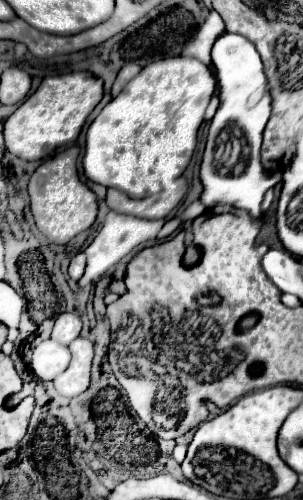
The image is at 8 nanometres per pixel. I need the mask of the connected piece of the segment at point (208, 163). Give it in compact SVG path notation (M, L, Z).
M240 34L220 36L212 48L212 66L220 86L220 106L210 122L208 140L200 164L204 206L234 206L248 210L252 218L260 218L262 198L268 188L282 180L280 172L266 172L260 164L262 132L270 118L270 90L260 54L254 44Z

